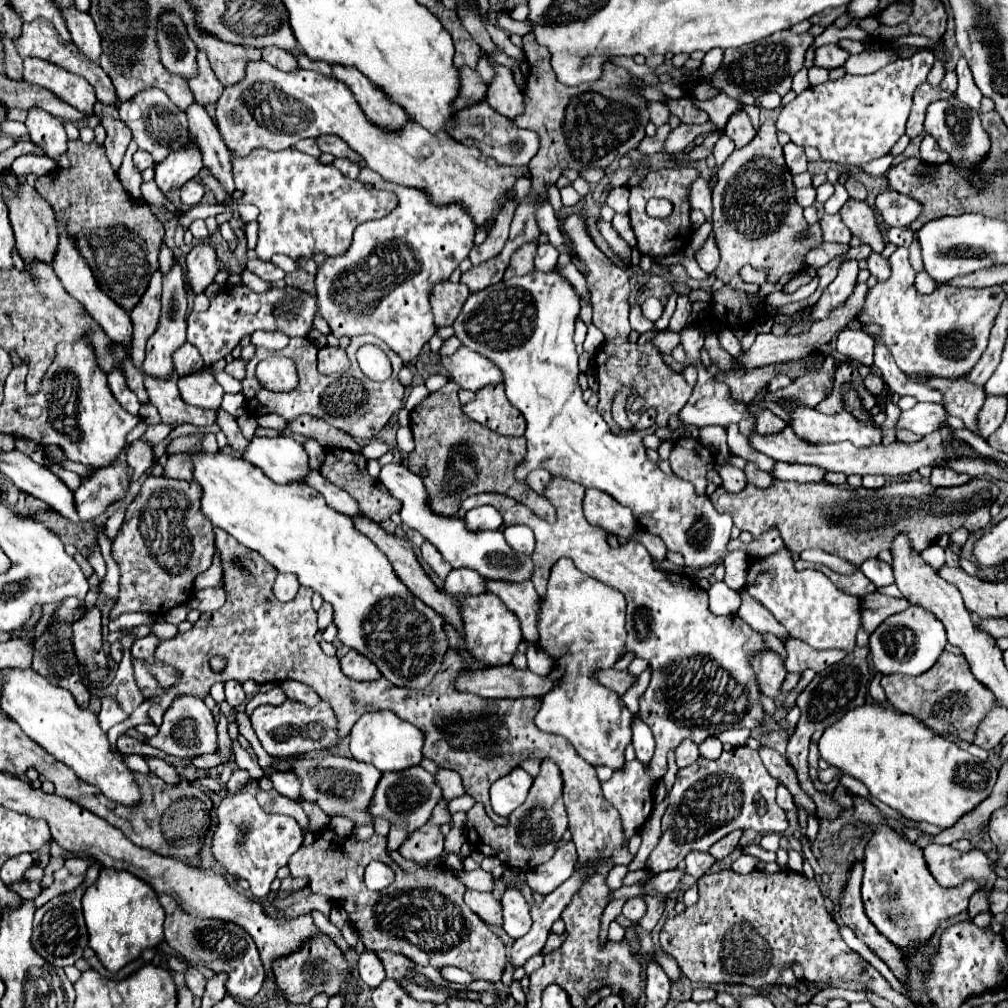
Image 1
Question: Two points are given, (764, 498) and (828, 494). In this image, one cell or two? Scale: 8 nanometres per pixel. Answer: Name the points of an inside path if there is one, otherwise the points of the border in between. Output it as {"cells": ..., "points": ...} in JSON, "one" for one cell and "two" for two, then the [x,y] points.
{"cells":"one","points":[[795,503]]}

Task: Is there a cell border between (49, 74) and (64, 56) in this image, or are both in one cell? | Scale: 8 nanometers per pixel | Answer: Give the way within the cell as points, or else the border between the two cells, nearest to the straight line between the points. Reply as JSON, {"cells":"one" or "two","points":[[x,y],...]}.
{"cells":"two","points":[[24,60],[28,58],[45,60],[59,65],[60,68],[66,69],[68,72],[84,77],[92,85],[98,100]]}

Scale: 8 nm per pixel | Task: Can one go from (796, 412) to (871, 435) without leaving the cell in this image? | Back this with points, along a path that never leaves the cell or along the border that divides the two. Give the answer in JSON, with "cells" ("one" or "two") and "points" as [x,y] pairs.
{"cells":"one","points":[[809,427],[853,435]]}

